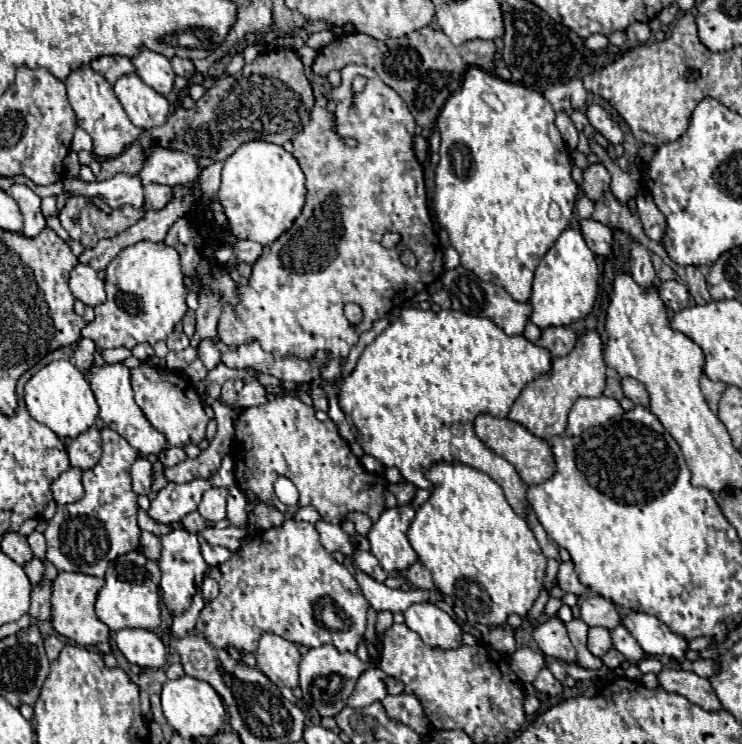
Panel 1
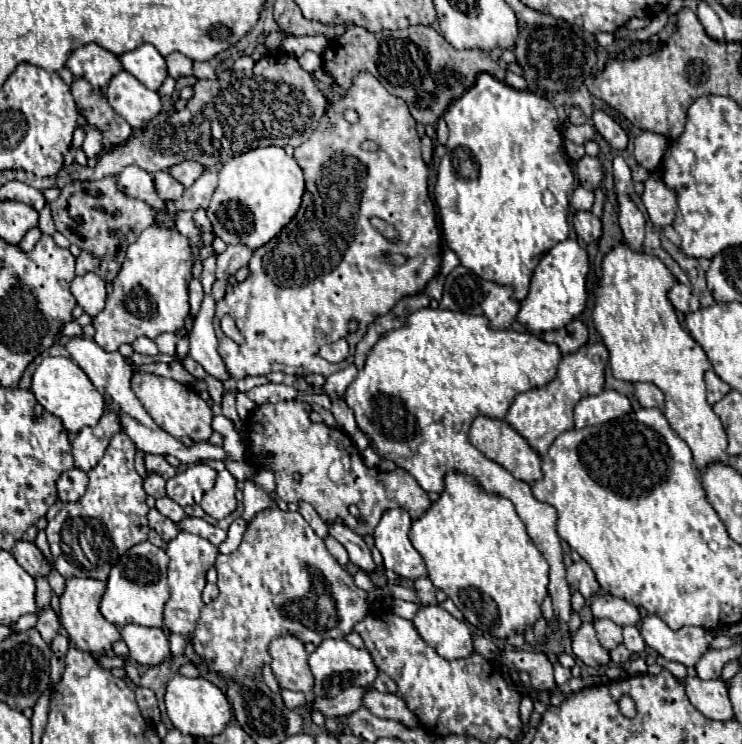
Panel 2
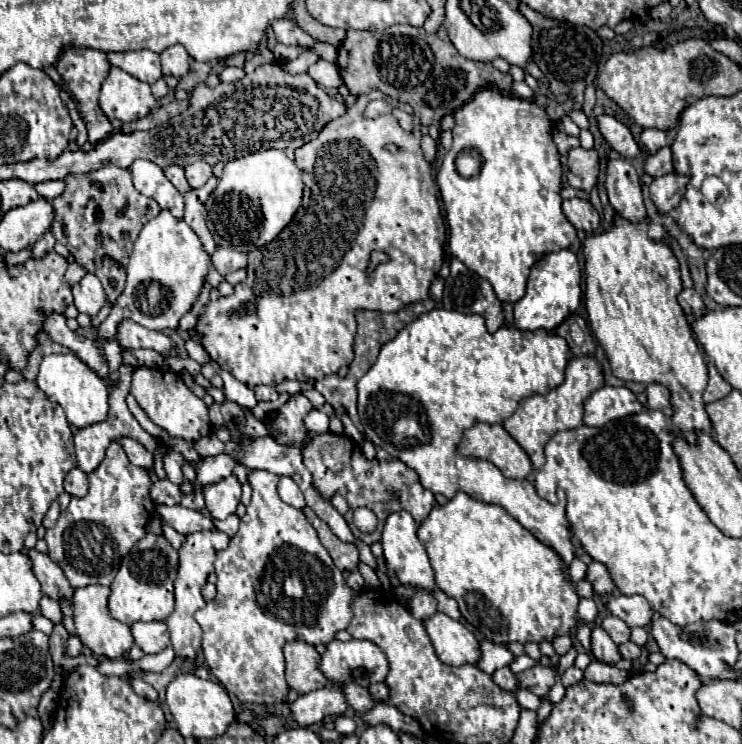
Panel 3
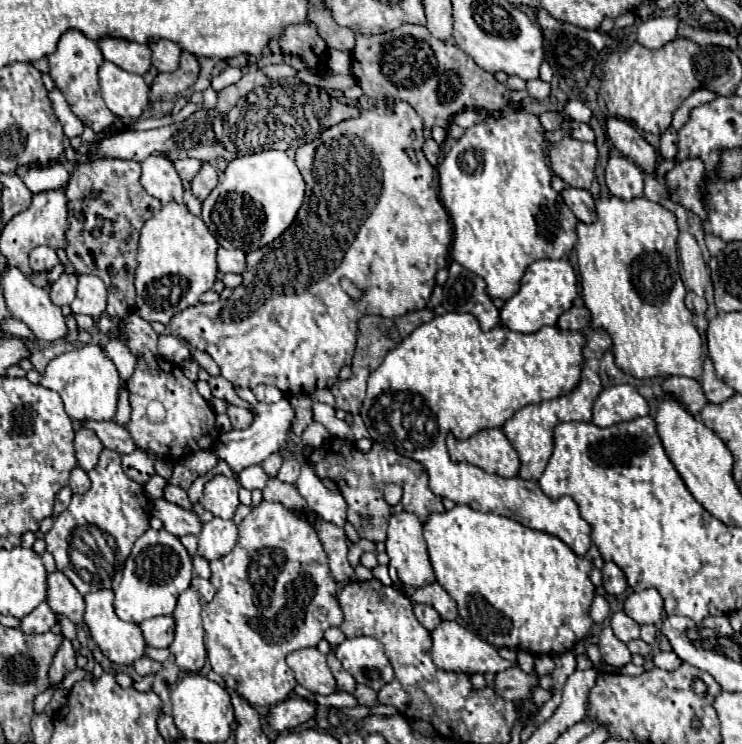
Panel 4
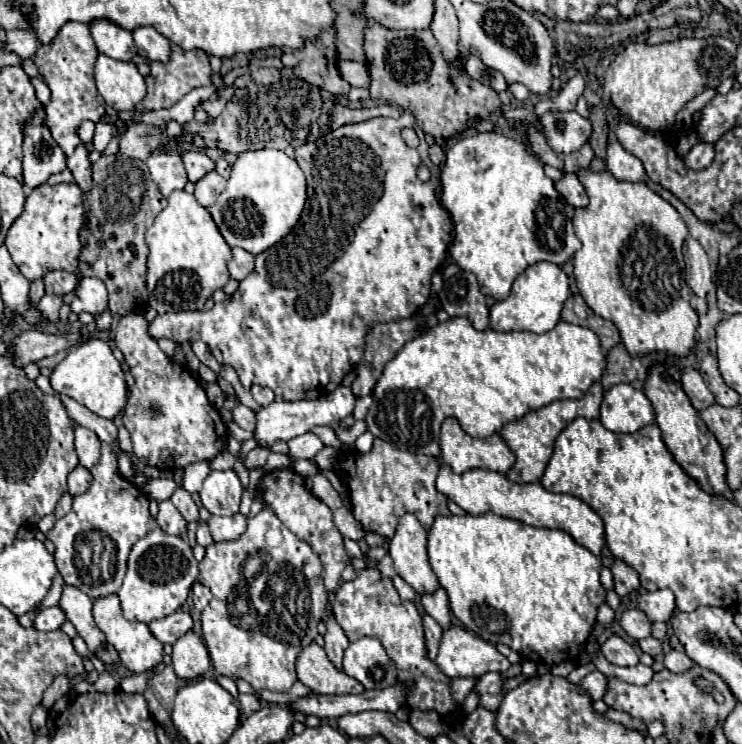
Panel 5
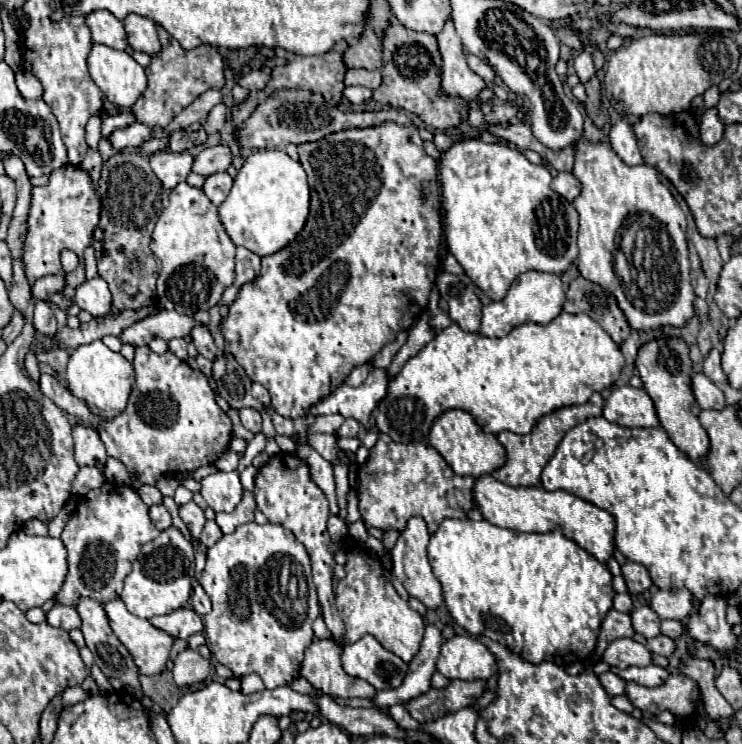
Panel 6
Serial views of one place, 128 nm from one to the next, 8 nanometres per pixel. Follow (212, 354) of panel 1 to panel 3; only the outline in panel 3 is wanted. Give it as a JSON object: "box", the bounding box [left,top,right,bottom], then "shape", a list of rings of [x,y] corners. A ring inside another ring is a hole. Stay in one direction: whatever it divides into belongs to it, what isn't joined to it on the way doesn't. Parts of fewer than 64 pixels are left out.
{"box":[184,336,256,408],"shape":[[[192,336],[190,340],[186,340],[186,344],[184,344],[184,352],[186,352],[192,360],[196,360],[196,362],[200,362],[200,364],[204,364],[204,362],[212,362],[212,358],[208,356],[208,352],[202,348],[198,336]],[[212,362],[212,364],[218,368],[218,372],[220,372],[222,380],[224,380],[224,394],[226,394],[226,398],[232,400],[232,402],[236,402],[236,404],[240,404],[240,406],[244,406],[244,408],[252,408],[256,404],[254,392],[246,384],[238,382],[232,374],[224,372],[216,362]]]}

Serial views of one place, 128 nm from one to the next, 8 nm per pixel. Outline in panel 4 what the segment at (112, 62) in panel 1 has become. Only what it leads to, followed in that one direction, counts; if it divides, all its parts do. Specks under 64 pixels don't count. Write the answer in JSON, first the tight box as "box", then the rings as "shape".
{"box":[48,30,114,134],"shape":[[[68,30],[64,36],[60,36],[58,48],[52,56],[48,56],[48,74],[54,80],[54,86],[64,94],[66,102],[70,104],[70,110],[96,134],[100,134],[104,128],[108,128],[114,122],[114,114],[106,108],[100,86],[98,86],[98,66],[104,62],[104,56],[94,40],[88,40],[82,32]]]}

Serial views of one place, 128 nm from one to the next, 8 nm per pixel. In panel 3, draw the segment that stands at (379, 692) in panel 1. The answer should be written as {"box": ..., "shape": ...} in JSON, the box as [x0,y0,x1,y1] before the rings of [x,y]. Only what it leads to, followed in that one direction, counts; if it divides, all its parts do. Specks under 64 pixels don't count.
{"box":[290,686,348,726],"shape":[[[326,686],[322,690],[300,694],[290,702],[290,716],[298,726],[310,726],[320,722],[324,716],[340,716],[346,708],[348,704],[344,694],[334,686]]]}

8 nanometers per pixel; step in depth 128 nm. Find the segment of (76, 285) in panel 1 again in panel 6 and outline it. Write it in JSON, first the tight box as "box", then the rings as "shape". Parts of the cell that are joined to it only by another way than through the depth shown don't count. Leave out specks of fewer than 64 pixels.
{"box":[74,278,112,316],"shape":[[[102,278],[86,280],[84,284],[80,284],[76,288],[74,302],[92,316],[106,316],[112,310],[112,294]]]}

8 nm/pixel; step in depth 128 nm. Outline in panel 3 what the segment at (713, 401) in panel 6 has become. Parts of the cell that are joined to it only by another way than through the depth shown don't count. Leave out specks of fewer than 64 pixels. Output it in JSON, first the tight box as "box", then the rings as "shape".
{"box":[646,384,674,420],"shape":[[[650,384],[648,390],[646,390],[646,394],[648,394],[648,406],[650,406],[652,410],[664,412],[664,416],[668,416],[668,420],[670,420],[674,412],[672,412],[668,388],[662,386],[662,384]]]}

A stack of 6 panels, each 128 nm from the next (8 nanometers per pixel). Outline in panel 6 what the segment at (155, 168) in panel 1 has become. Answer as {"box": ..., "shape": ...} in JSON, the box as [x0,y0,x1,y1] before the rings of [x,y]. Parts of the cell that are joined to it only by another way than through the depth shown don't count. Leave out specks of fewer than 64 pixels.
{"box":[204,172,234,206],"shape":[[[226,172],[212,174],[212,176],[206,178],[204,192],[206,192],[206,196],[210,198],[210,202],[212,202],[214,206],[220,206],[220,204],[224,202],[224,198],[228,196],[232,184],[234,184],[234,180],[232,180],[230,174],[226,174]]]}

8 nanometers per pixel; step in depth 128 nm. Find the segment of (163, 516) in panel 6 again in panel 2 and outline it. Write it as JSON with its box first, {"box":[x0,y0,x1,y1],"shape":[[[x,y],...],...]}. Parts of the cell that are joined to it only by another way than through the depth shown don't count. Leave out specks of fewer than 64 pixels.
{"box":[176,516,226,546],"shape":[[[184,516],[184,520],[178,522],[176,526],[178,526],[180,530],[190,532],[190,534],[198,534],[198,536],[206,538],[206,540],[210,540],[210,542],[216,544],[216,546],[220,546],[220,544],[226,540],[226,532],[224,532],[222,528],[218,528],[218,526],[210,524],[210,522],[206,522],[204,518]]]}

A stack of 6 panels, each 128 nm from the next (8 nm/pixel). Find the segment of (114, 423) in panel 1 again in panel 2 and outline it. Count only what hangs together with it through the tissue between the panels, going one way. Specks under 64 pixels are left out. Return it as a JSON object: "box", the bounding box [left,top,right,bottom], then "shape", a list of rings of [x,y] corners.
{"box":[66,338,228,466],"shape":[[[72,338],[66,344],[66,350],[70,352],[72,360],[88,374],[88,378],[94,382],[94,386],[100,390],[100,394],[104,394],[106,400],[106,410],[116,412],[124,432],[132,438],[132,442],[136,444],[138,450],[146,452],[146,454],[160,454],[160,456],[176,456],[178,460],[182,460],[184,464],[192,466],[196,460],[226,460],[228,454],[222,446],[216,446],[208,440],[202,442],[194,442],[192,446],[184,446],[180,440],[172,438],[168,432],[164,432],[152,418],[150,414],[144,410],[144,406],[140,404],[140,400],[136,398],[136,394],[130,388],[130,378],[134,374],[134,370],[126,364],[124,356],[120,352],[106,352],[102,350],[94,340],[90,338]]]}

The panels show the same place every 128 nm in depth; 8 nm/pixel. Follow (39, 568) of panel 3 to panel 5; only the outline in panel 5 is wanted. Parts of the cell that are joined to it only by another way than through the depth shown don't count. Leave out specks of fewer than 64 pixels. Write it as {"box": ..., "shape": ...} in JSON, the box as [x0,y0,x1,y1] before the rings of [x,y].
{"box":[60,586,120,668],"shape":[[[64,586],[62,600],[60,600],[60,608],[66,612],[68,620],[76,626],[78,634],[84,638],[84,642],[90,648],[90,652],[98,660],[102,660],[106,666],[118,668],[120,666],[118,652],[114,648],[110,648],[110,644],[106,642],[106,636],[96,626],[96,622],[92,618],[92,604],[94,604],[92,598],[88,598],[78,588]]]}

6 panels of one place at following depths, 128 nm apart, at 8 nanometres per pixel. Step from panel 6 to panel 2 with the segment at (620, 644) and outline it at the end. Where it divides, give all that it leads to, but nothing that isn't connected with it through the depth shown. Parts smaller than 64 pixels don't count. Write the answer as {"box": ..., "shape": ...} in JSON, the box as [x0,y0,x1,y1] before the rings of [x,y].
{"box":[572,622,610,668],"shape":[[[584,622],[580,630],[576,632],[576,636],[572,636],[572,648],[574,648],[574,654],[586,666],[594,668],[594,666],[604,666],[610,662],[610,652],[602,648],[602,644],[598,642],[592,622]]]}

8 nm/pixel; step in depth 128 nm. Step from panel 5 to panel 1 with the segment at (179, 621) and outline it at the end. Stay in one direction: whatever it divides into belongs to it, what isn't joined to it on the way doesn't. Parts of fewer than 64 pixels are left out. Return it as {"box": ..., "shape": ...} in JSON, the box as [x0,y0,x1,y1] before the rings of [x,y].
{"box":[114,628,168,668],"shape":[[[122,628],[114,634],[114,642],[130,664],[138,664],[140,668],[162,668],[166,664],[168,648],[156,632]]]}

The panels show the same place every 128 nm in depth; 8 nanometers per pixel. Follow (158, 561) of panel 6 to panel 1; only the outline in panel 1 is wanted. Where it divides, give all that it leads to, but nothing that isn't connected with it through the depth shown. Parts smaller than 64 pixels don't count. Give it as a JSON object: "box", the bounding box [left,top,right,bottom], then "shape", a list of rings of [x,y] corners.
{"box":[96,550,160,630],"shape":[[[140,550],[118,556],[106,570],[106,584],[98,592],[96,616],[112,630],[144,628],[156,630],[160,626],[160,568],[156,560],[146,558]]]}

